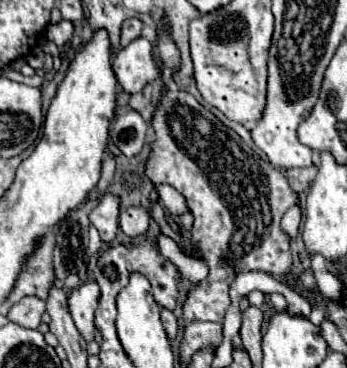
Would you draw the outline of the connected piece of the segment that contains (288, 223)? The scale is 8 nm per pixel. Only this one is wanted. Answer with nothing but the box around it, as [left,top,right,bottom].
[282,204,300,238]

